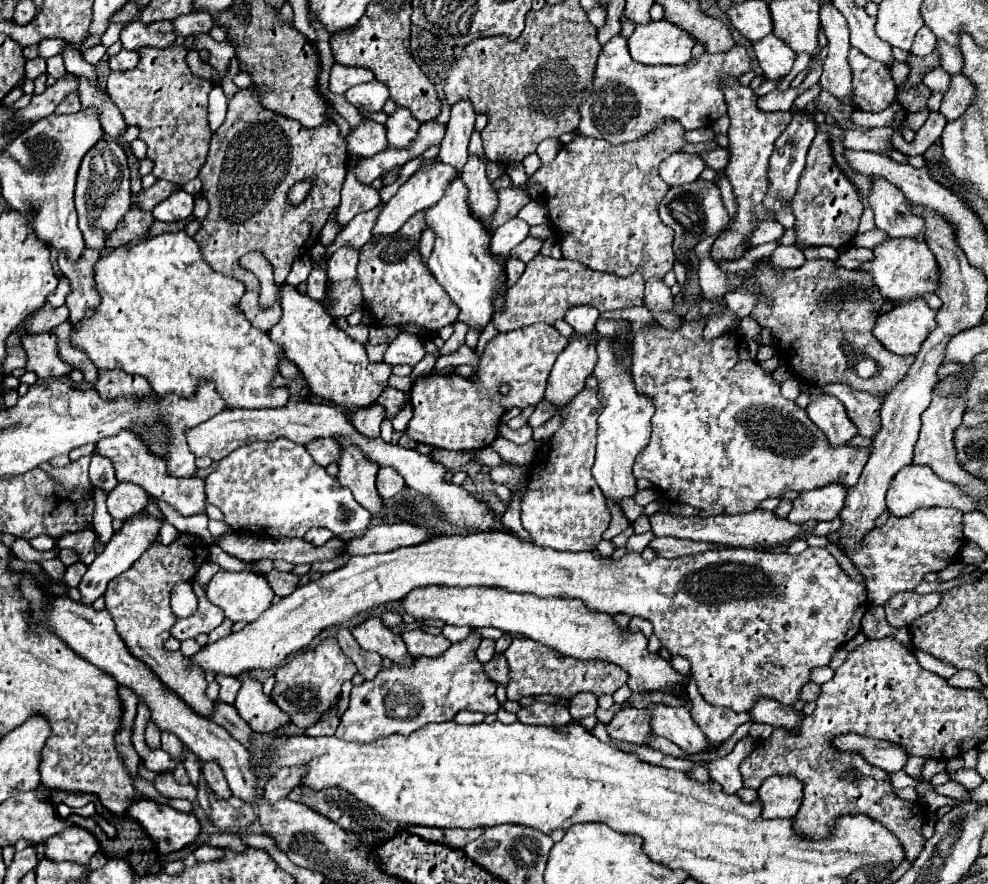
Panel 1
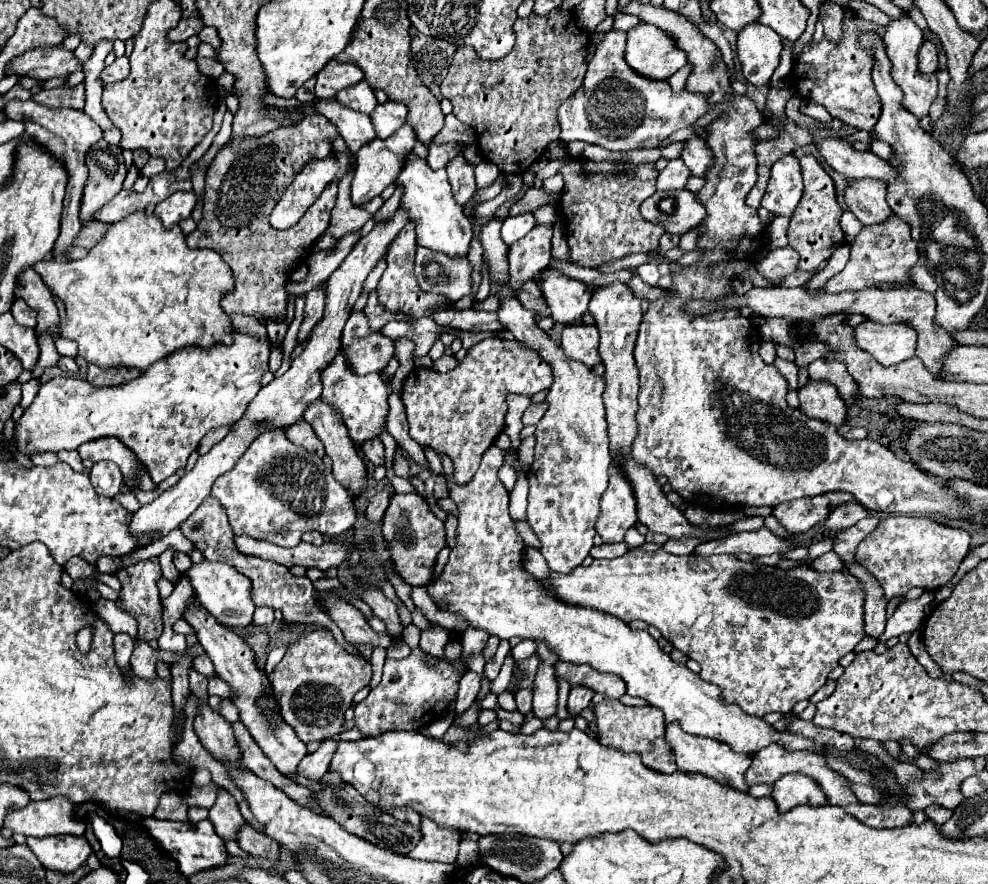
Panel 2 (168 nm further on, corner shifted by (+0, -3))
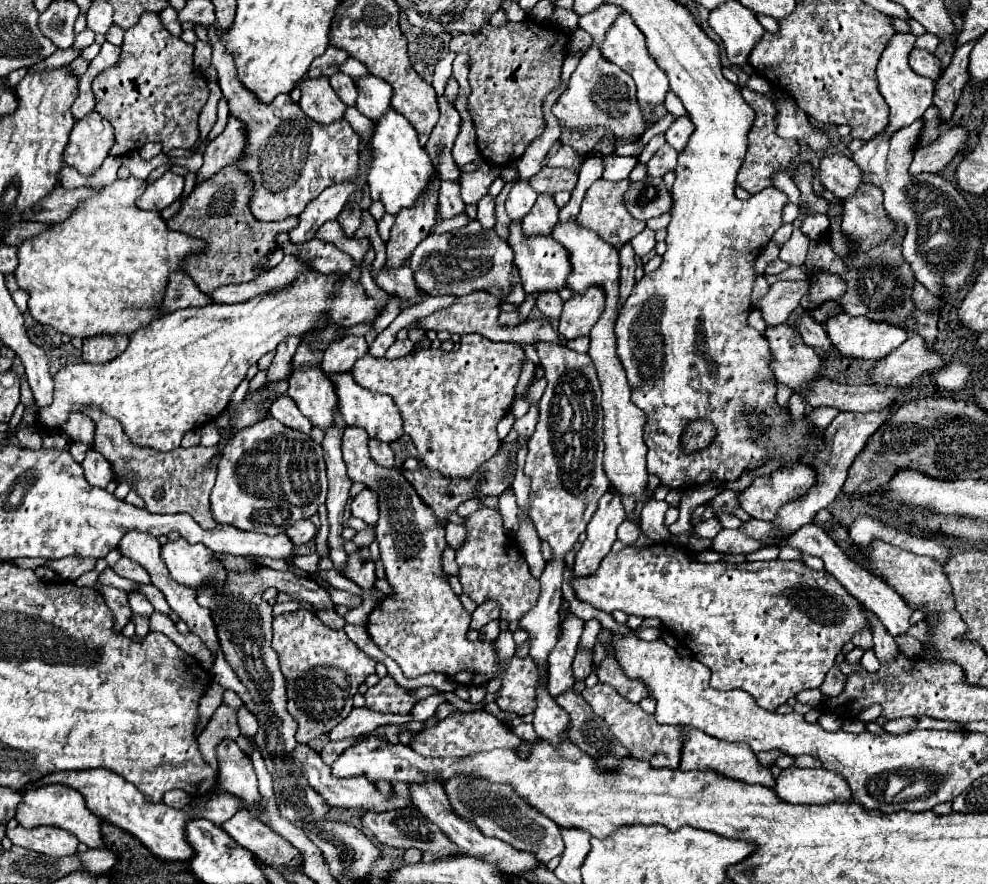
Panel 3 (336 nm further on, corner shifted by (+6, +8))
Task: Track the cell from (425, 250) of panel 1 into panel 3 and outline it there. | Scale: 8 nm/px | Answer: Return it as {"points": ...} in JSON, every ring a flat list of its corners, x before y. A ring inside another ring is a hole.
{"points":[[470,221,466,227,450,233,430,233,412,253,410,269,416,285,428,295,466,295,478,289,486,289,502,299,510,291,512,249,494,231,484,231,478,221]]}

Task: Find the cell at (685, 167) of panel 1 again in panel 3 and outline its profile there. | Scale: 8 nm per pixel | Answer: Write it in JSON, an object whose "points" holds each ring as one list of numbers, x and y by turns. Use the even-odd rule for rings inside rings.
{"points":[[668,143,654,153,654,157,648,161,648,175,650,177,664,177,668,171,676,169,678,151,674,151]]}

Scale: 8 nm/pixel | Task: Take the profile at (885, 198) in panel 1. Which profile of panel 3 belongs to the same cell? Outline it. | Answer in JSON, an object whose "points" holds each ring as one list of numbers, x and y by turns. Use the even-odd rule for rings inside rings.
{"points":[[824,155,820,161,820,179,838,199,852,197,864,183,864,171,844,155]]}

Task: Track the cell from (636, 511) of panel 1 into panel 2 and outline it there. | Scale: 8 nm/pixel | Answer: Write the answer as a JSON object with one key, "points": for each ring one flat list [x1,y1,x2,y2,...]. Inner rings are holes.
{"points":[[634,525,627,530,624,542,627,544,628,549,635,549,645,543,645,536,638,532,636,525]]}

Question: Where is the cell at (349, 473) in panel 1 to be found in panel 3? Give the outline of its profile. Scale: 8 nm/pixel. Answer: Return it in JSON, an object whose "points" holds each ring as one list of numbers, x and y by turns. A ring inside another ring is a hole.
{"points":[[298,369,290,377,288,395,294,399,302,415,306,415,314,427,328,431,334,427,334,413,338,409,338,397,332,381,322,369]]}

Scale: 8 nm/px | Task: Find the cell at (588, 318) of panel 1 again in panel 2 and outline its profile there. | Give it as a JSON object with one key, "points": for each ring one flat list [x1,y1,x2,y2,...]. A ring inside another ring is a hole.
{"points":[[550,266,542,270,540,280,542,280,540,290,546,304,552,310,554,322,562,322,562,324,578,322,588,308,592,296,590,288,584,282,574,280]]}

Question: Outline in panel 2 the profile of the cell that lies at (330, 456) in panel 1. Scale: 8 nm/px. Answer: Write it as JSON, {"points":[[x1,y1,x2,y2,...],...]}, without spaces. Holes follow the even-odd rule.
{"points":[[296,420,296,424,286,428,286,438,310,452,318,452,318,456,324,456,324,446,322,442,316,438,314,430,310,428,310,424,306,424,304,420]]}

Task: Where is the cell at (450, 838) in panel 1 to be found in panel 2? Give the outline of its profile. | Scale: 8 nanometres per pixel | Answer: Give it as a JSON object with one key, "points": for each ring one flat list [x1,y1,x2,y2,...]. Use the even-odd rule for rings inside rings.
{"points":[[422,816,422,842,408,852,414,860,436,860,436,862,454,862,460,844,460,832,452,832,452,828,440,828,434,820]]}

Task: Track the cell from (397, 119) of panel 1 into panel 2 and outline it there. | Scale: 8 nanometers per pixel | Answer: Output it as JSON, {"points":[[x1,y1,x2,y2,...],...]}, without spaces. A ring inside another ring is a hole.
{"points":[[388,100,386,104,378,104,370,114,370,120,376,128,376,136,378,138,392,136,406,122,406,114,408,114,408,110,400,102]]}

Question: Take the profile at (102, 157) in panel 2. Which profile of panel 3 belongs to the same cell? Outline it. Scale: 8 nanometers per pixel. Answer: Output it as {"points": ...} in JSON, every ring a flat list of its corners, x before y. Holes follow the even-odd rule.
{"points":[[90,113,90,117,76,121,70,133,64,163,76,167,80,175,90,177,102,167,104,159,110,155,112,145,114,145,112,125,98,113]]}

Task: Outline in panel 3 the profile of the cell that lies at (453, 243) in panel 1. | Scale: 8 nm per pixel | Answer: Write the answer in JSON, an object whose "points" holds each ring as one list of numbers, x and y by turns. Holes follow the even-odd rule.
{"points":[[388,109,388,113,374,125,370,147,374,157,368,173,368,187,370,187,372,199,382,201,386,207,386,213,392,213,392,215,396,215,402,207,414,207,436,175,430,157,418,143,416,131,408,125,408,121,400,113,394,113,394,109]]}

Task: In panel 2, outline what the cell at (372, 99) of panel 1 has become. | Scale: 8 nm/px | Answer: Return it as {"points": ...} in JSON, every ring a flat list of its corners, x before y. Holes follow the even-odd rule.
{"points":[[362,80,360,84,354,84,354,86,348,86,344,90,340,90,336,94,336,100,352,110,358,110,358,112,364,112,364,114,370,114,374,108,376,108,376,96,372,92,372,88]]}

